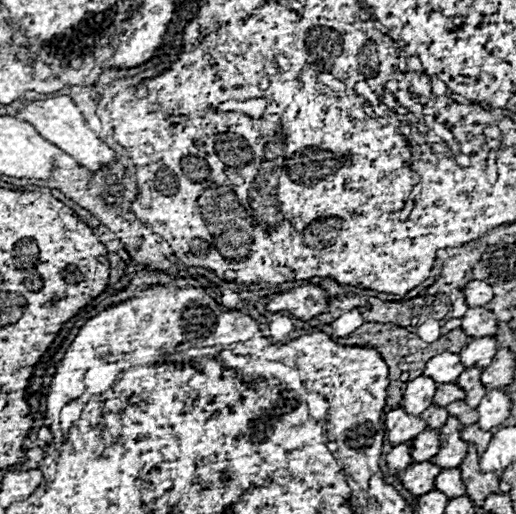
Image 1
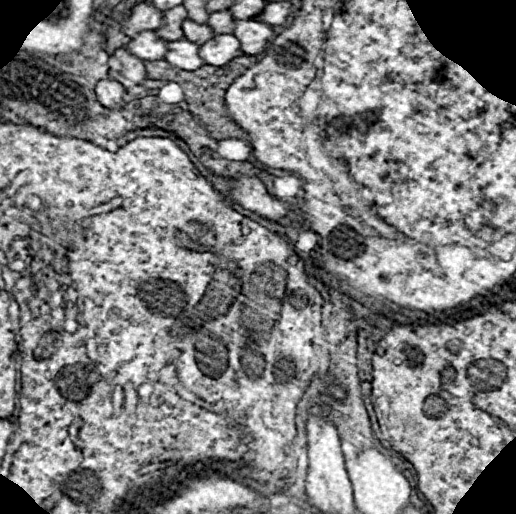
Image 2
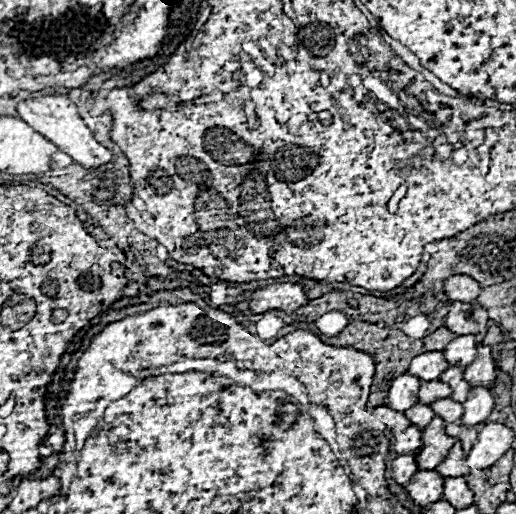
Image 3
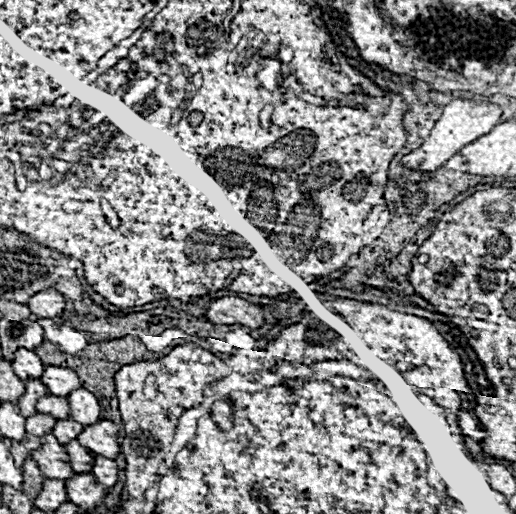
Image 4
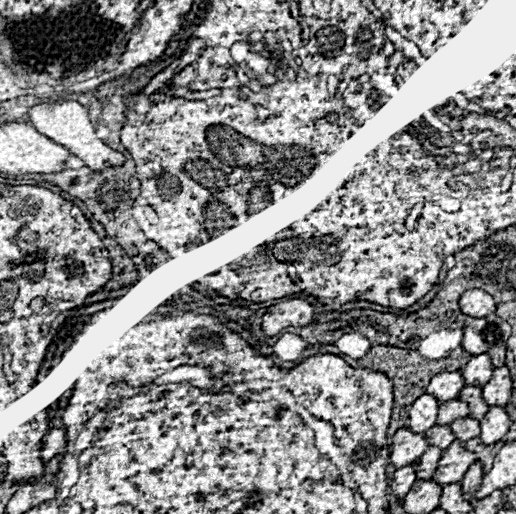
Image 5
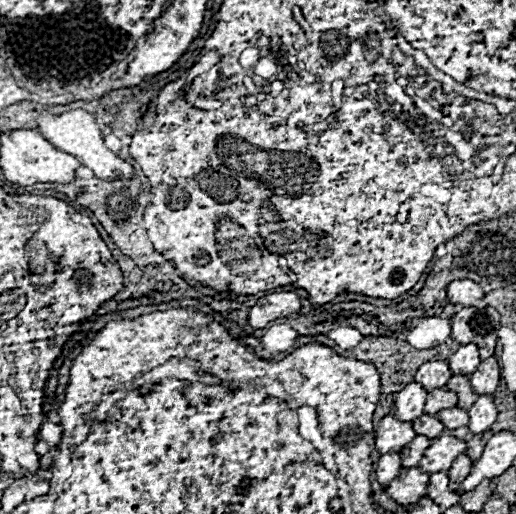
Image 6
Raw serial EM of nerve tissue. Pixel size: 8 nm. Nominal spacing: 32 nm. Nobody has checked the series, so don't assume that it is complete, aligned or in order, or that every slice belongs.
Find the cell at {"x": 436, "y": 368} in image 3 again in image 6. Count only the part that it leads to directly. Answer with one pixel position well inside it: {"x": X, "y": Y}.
{"x": 433, "y": 375}

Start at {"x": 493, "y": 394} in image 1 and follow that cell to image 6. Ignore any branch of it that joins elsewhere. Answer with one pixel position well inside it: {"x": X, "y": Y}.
{"x": 483, "y": 414}

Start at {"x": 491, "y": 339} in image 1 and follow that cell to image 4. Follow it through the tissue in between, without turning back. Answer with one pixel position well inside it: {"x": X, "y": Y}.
{"x": 27, "y": 366}

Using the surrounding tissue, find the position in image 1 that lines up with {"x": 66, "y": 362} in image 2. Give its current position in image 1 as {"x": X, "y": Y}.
{"x": 344, "y": 55}

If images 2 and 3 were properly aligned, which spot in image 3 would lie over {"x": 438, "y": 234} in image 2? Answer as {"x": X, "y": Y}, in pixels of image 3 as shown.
{"x": 141, "y": 392}

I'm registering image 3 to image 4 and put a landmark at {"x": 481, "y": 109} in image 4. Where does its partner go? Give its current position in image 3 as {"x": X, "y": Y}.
{"x": 38, "y": 107}

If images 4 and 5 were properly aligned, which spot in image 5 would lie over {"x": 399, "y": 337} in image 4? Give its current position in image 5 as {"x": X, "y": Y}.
{"x": 136, "y": 347}

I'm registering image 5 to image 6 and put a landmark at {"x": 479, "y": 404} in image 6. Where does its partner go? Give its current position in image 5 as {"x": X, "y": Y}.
{"x": 489, "y": 415}

